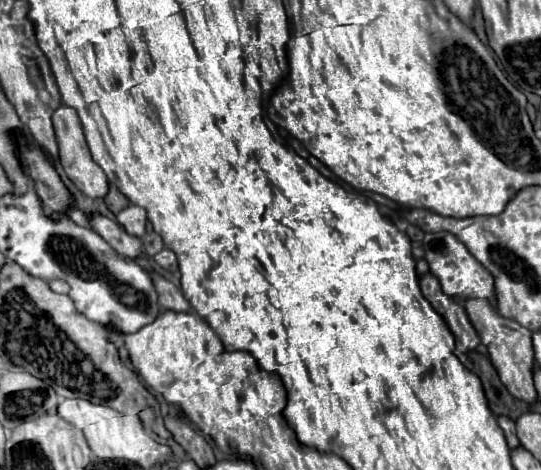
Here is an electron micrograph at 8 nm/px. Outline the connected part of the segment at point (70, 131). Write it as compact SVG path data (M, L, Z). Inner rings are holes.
M59 106L53 112L53 128L57 134L57 144L59 144L59 158L61 158L61 166L65 170L65 174L69 176L69 180L89 198L105 198L109 192L109 180L103 172L103 168L91 158L91 152L87 148L85 142L85 134L83 134L83 126L81 120L77 116L77 112L69 106Z

